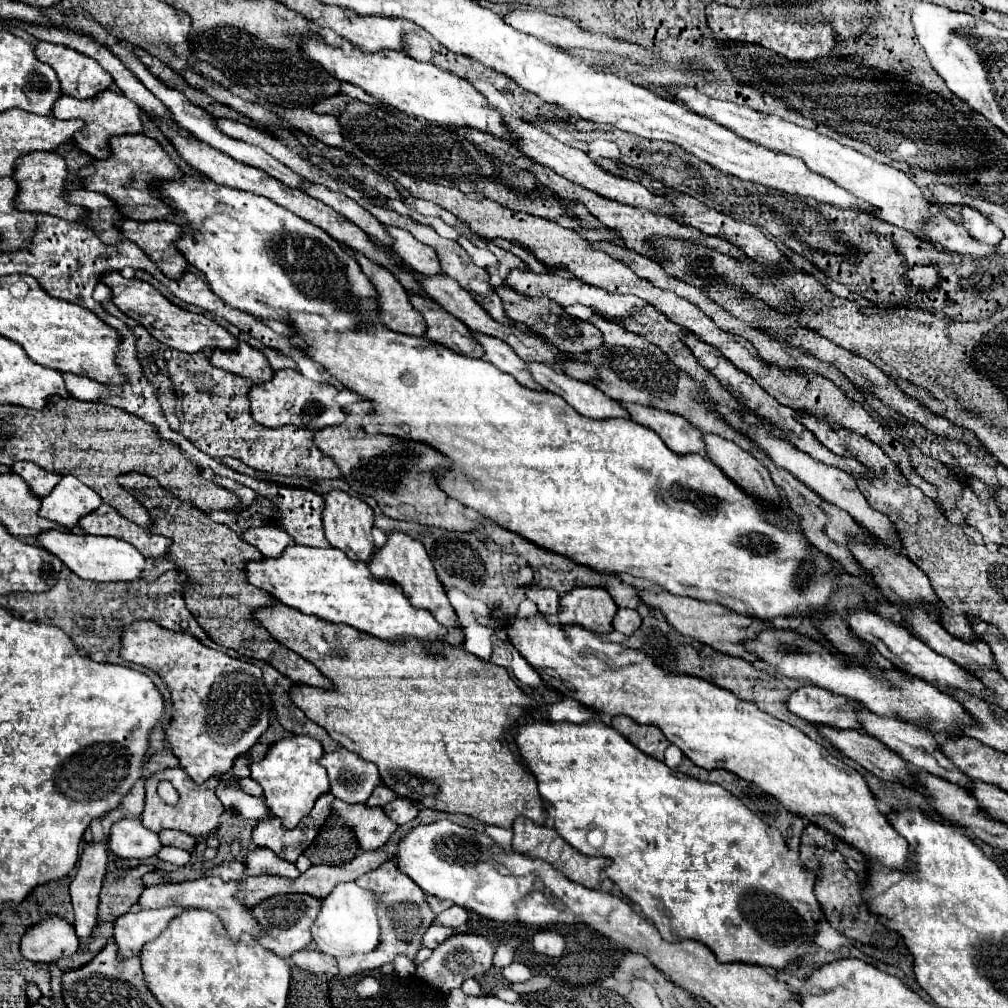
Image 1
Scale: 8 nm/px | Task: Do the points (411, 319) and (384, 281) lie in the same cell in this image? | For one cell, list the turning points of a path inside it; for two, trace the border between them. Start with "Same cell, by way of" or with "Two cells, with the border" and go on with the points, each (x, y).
Same cell, by way of (392, 305)

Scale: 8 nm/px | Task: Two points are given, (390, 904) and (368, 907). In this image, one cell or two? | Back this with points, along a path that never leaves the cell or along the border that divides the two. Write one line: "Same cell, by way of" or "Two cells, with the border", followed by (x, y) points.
Two cells, with the border (336, 957), (349, 957), (374, 952), (380, 947), (381, 940), (383, 939), (379, 915), (380, 896), (372, 890), (357, 886), (355, 882)

